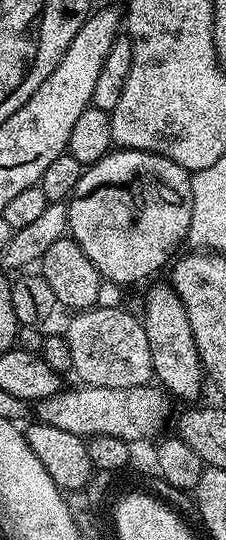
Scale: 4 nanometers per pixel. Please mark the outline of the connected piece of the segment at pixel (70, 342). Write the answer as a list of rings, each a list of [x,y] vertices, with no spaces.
[[[94,306],[81,311],[69,320],[69,325],[63,329],[63,335],[67,346],[71,346],[72,371],[82,385],[91,387],[143,387],[154,379],[153,367],[151,366],[151,346],[147,346],[147,334],[144,323],[137,320],[129,312],[121,308],[101,308]]]

